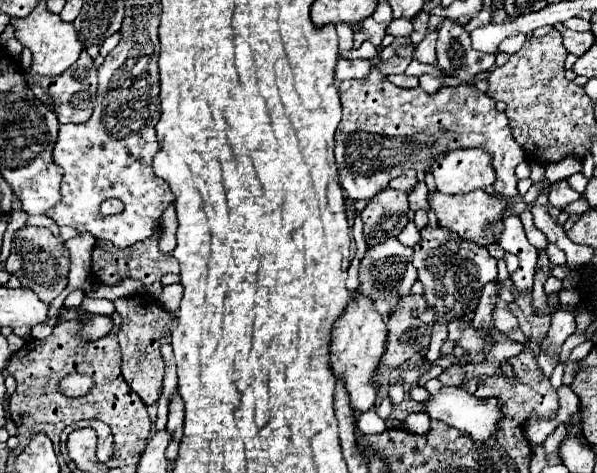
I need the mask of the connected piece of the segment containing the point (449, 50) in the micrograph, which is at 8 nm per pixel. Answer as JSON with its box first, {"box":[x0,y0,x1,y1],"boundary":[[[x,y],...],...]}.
{"box":[437,17,495,81],"boundary":[[[445,17],[437,29],[437,67],[447,75],[469,81],[475,73],[491,69],[495,55],[481,55],[471,49],[469,33],[455,19]]]}

